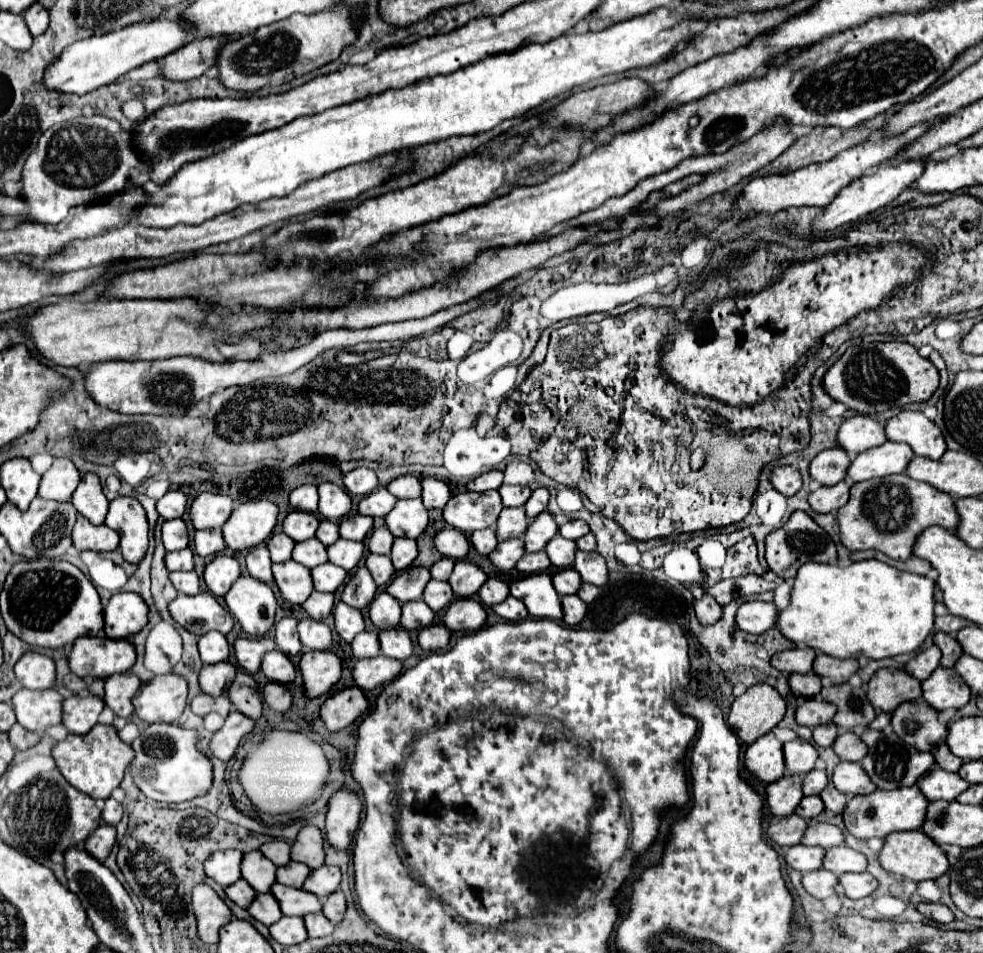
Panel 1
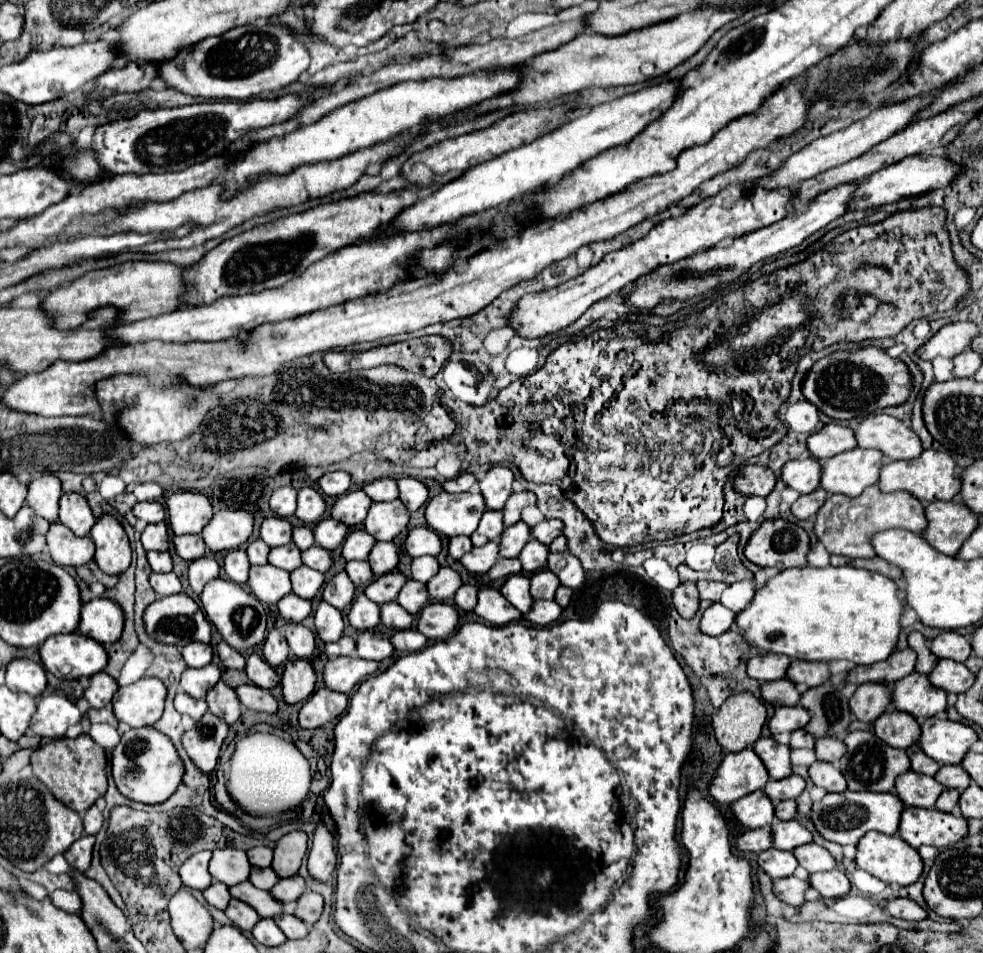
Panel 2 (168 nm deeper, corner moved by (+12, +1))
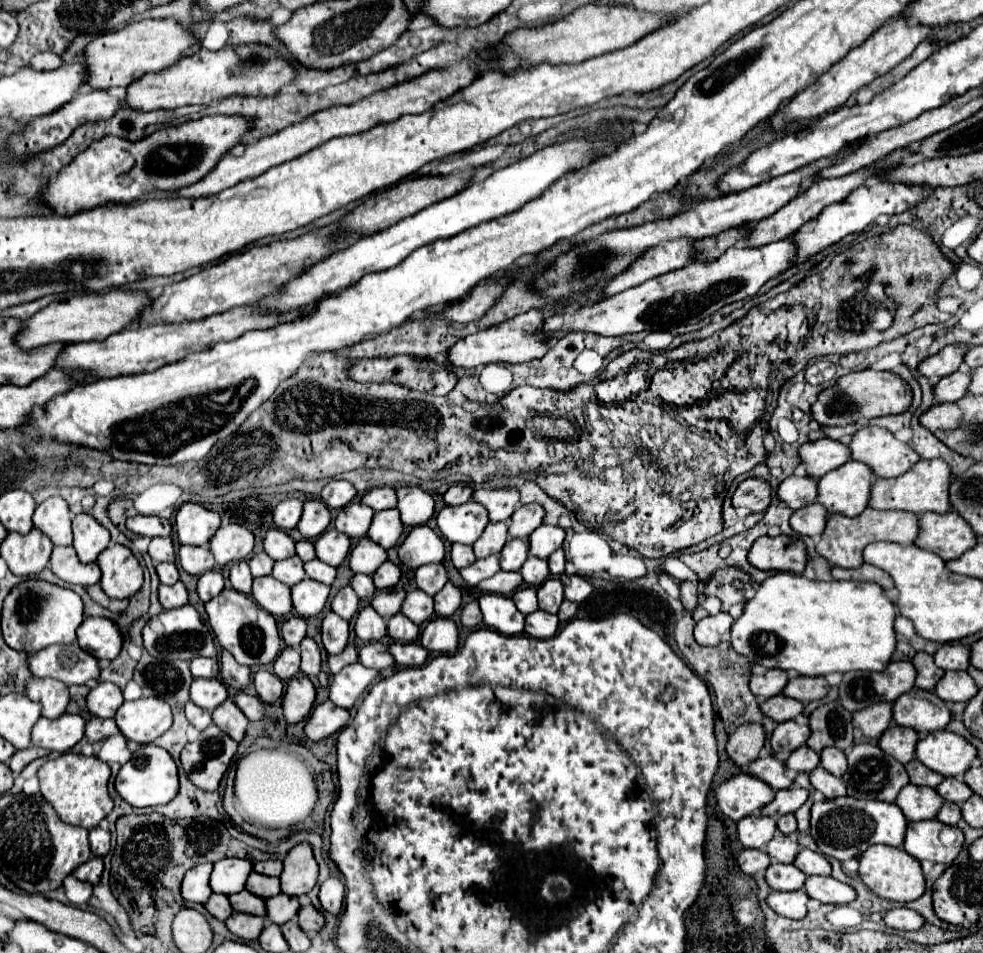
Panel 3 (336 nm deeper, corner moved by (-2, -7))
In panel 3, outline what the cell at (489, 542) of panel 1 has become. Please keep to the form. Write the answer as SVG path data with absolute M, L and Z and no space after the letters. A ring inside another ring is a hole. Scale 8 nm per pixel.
M452 544L452 550L450 550L450 558L452 558L452 564L460 570L468 564L472 564L476 560L474 552L472 552L472 546L466 546L466 544Z

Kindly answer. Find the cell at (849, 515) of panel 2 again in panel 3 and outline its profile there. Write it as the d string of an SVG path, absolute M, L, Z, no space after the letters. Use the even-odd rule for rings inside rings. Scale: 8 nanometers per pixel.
M866 508L860 516L848 518L842 514L832 514L828 518L826 530L820 536L820 542L816 546L818 556L826 558L832 566L842 566L842 568L858 568L864 564L862 560L862 550L870 542L896 542L896 544L912 544L918 532L918 518L912 512L898 512L898 510L884 510L876 512L872 508Z

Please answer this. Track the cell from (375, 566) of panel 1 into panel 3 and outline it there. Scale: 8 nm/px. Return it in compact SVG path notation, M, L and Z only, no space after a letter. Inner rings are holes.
M354 574L350 580L350 586L358 594L358 598L370 598L376 594L376 588L372 584L372 578L366 574Z

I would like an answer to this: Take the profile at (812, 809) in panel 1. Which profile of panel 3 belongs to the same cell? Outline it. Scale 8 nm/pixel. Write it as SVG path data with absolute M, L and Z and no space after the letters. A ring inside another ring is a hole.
M794 814L780 816L776 824L778 824L778 830L780 830L782 834L786 834L786 836L792 836L792 834L796 834L796 818L794 818Z

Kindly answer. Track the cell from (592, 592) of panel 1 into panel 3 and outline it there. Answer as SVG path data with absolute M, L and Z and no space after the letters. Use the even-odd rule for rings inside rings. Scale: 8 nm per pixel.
M564 600L562 606L560 606L560 610L558 610L558 620L560 620L562 624L568 622L568 620L572 620L574 614L576 614L576 608L578 608L578 604L574 604L574 602L570 602L570 600Z

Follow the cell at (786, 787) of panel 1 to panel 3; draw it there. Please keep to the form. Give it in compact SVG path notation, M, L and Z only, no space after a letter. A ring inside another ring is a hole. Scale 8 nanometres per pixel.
M758 812L742 818L738 822L738 840L744 848L764 850L776 832L776 822L772 818L760 816Z

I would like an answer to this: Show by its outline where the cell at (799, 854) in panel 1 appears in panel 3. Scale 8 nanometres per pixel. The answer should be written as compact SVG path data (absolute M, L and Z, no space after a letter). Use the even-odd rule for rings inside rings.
M770 864L766 868L766 882L772 890L800 890L804 886L806 874L798 872L794 864Z

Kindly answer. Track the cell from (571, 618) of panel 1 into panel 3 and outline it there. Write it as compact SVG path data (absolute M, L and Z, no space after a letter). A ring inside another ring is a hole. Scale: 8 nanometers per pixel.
M536 610L536 612L532 612L532 614L526 616L524 632L528 636L534 636L534 638L550 638L550 636L556 634L556 630L558 630L558 618L554 614Z

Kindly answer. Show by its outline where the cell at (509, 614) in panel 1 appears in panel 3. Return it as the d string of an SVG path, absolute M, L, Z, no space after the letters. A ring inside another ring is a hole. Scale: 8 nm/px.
M482 594L478 598L484 624L502 634L522 634L524 632L524 614L518 612L512 598L498 594Z

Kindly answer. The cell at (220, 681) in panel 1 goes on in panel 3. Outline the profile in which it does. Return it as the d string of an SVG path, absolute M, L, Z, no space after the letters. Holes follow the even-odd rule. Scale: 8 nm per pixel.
M196 678L190 686L190 700L208 712L218 708L226 698L228 698L228 690L218 678L214 680Z

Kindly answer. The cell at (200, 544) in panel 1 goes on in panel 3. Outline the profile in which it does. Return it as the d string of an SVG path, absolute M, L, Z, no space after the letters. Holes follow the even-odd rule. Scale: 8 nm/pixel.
M180 546L178 558L180 558L180 566L184 568L184 572L192 576L202 576L204 572L216 566L214 556L206 546Z

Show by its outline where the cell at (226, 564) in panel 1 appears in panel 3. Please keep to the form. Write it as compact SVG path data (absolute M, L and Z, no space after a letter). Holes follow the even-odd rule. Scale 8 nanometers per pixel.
M210 570L198 578L198 596L202 602L208 602L210 598L218 596L222 588L224 588L224 578L216 570Z

